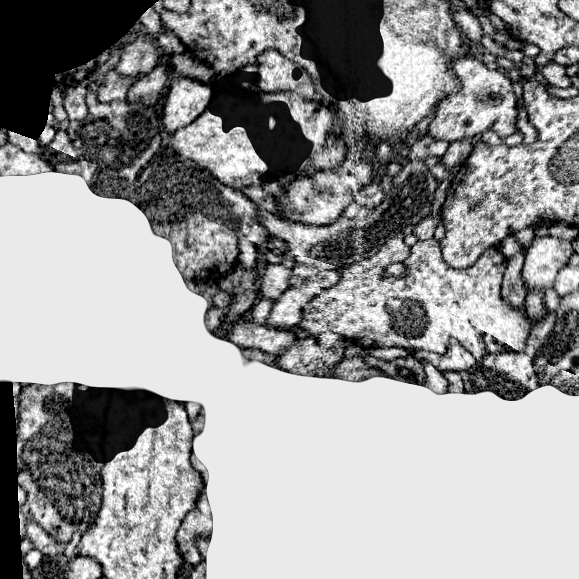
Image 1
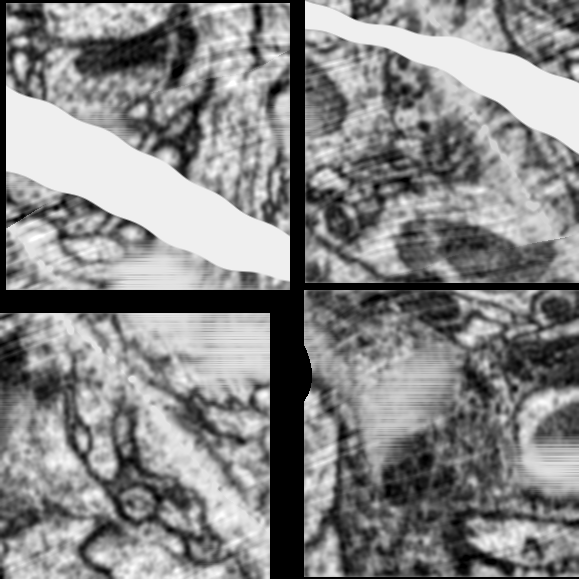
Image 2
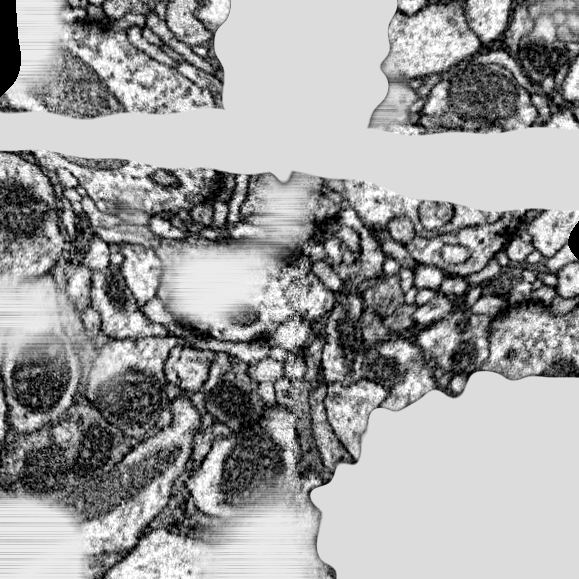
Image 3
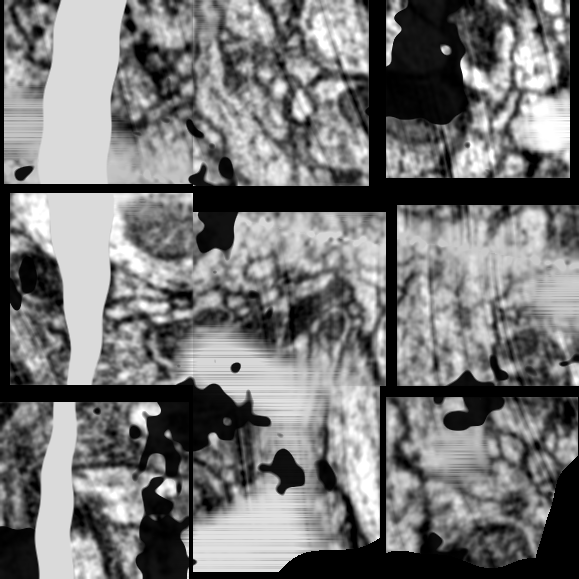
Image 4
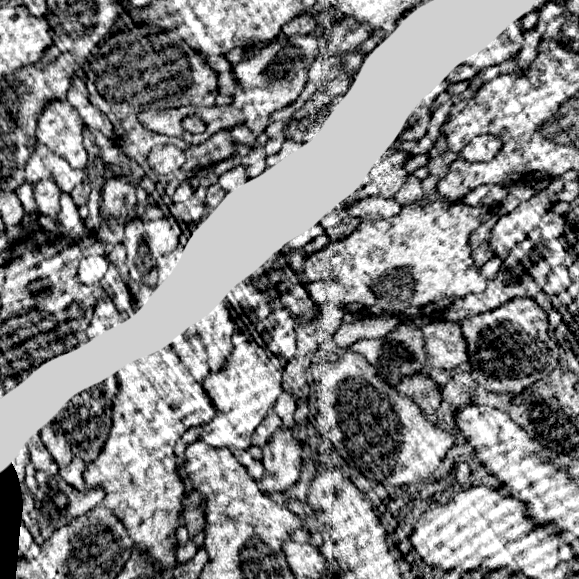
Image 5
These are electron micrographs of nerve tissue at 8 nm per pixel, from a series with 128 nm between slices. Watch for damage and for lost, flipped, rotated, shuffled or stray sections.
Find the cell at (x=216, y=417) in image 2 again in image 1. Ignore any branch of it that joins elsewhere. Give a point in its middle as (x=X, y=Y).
(x=55, y=578)

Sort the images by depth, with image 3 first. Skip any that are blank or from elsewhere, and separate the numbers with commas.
3, 5, 1, 4, 2

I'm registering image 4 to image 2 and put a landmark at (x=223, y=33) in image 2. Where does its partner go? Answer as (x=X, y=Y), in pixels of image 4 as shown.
(x=478, y=129)

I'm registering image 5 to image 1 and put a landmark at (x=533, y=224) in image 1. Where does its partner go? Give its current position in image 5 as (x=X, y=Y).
(x=536, y=177)

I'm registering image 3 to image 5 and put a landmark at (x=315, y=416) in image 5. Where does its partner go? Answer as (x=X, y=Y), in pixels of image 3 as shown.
(x=302, y=459)

